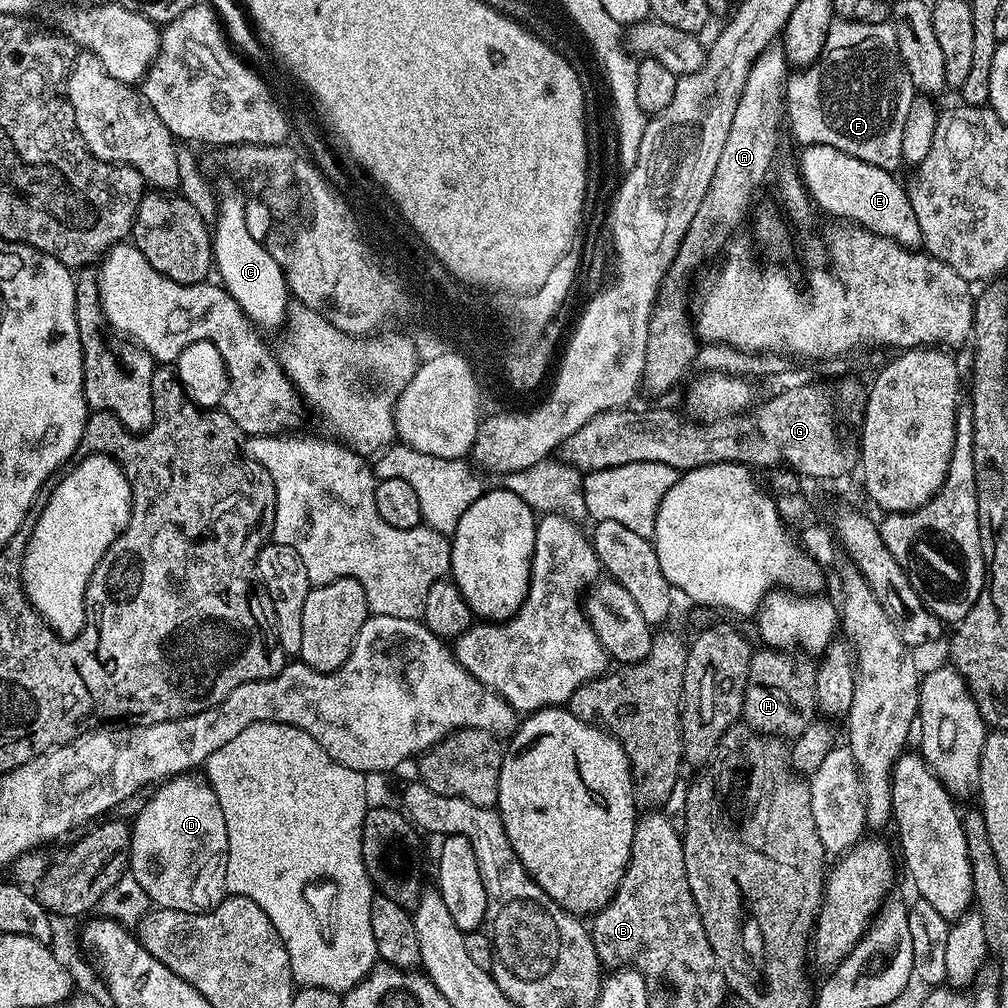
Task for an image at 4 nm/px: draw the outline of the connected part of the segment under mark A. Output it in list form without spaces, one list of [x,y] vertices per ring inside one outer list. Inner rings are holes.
[[[779,43],[762,50],[752,62],[742,98],[738,98],[738,110],[734,110],[734,122],[730,122],[730,135],[718,158],[714,178],[710,178],[710,190],[706,190],[706,198],[702,198],[702,206],[698,206],[698,214],[694,214],[694,222],[690,222],[686,238],[682,238],[672,268],[664,277],[656,304],[652,307],[646,342],[645,389],[649,388],[652,392],[670,391],[696,360],[698,337],[690,323],[690,304],[688,308],[684,279],[691,274],[692,268],[700,268],[711,256],[721,255],[722,249],[729,243],[728,235],[744,216],[744,207],[751,202],[756,187],[767,178],[772,159],[776,156],[776,142],[780,138],[778,124],[782,122],[789,75],[788,55]]]

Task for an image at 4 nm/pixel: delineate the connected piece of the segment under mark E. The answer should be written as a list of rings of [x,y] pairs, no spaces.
[[[825,144],[805,145],[800,151],[802,151],[800,160],[796,166],[807,186],[809,197],[819,209],[821,207],[830,215],[842,218],[841,220],[858,224],[884,237],[890,237],[904,248],[916,250],[923,245],[918,218],[915,217],[913,207],[910,205],[908,191],[903,183],[898,182],[895,173],[889,169],[862,162],[853,155],[848,155],[844,151],[838,151],[836,147]]]

